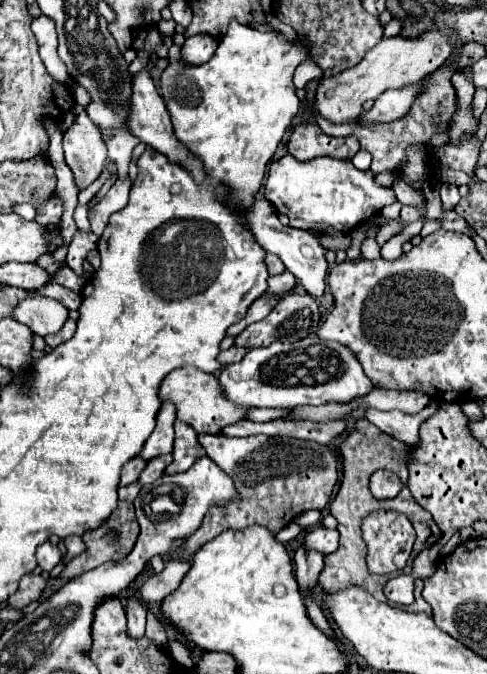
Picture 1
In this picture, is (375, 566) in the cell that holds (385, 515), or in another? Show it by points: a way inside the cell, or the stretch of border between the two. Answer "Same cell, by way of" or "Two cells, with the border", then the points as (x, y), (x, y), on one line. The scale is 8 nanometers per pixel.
Same cell, by way of (379, 543), (372, 553)

